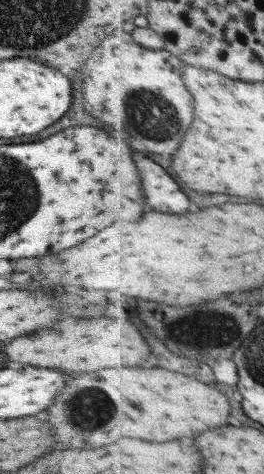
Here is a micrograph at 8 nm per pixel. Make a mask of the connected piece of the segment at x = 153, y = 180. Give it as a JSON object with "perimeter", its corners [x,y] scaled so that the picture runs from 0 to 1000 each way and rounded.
{"perimeter":[[[564,333],[527,338],[527,363],[542,367],[542,409],[557,430],[595,439],[602,447],[693,447],[716,439],[708,409],[686,405],[678,388],[640,371],[625,354],[587,346]]]}

